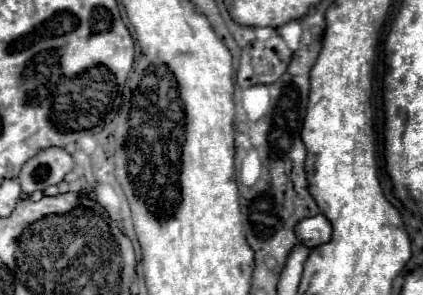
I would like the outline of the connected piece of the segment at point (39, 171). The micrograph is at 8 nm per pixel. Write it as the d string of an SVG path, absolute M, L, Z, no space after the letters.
M48 147L42 149L38 155L28 159L18 175L22 191L34 193L44 191L48 185L56 185L64 179L68 171L72 171L74 159L66 149L60 147Z

